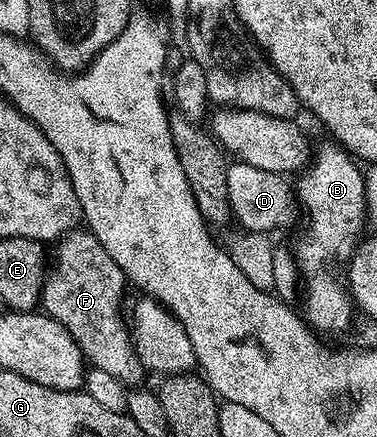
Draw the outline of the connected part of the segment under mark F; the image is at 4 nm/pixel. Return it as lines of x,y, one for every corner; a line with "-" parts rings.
76,227
60,237
53,249
53,260
43,279
42,312
57,319
77,343
83,360
92,369
113,375
123,386
135,387
145,376
145,370
129,336
125,313
119,310
123,288
128,288
127,276
113,263
109,251
83,227

